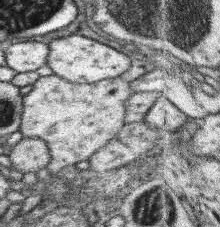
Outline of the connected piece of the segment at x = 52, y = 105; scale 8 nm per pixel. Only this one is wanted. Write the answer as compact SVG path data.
M55 74L39 77L33 84L31 90L22 97L22 113L18 131L22 138L40 138L45 141L50 156L46 164L51 177L58 179L57 172L65 166L73 166L81 160L88 158L107 144L124 125L124 104L127 98L134 93L130 87L130 82L124 81L120 77L100 80L91 84L79 84L77 82L67 82Z

